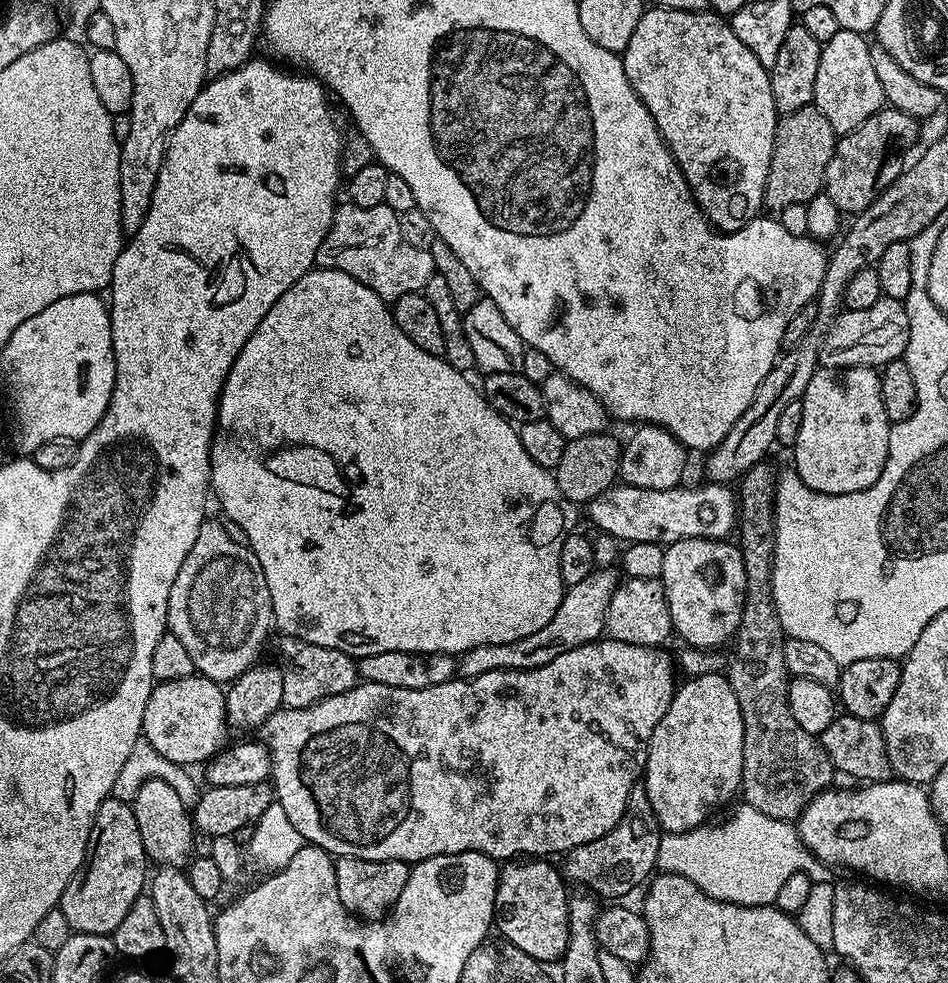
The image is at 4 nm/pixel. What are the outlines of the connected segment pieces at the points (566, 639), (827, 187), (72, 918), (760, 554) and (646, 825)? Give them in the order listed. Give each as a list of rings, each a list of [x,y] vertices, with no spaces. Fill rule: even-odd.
[[[596,567],[590,574],[590,578],[578,582],[578,586],[567,586],[558,610],[554,610],[554,618],[550,618],[550,622],[546,622],[542,630],[534,630],[534,634],[526,634],[526,638],[513,644],[474,646],[459,657],[459,675],[467,678],[478,674],[490,674],[490,670],[510,670],[511,668],[534,670],[546,666],[546,662],[554,662],[554,658],[558,658],[558,654],[566,654],[566,650],[595,644],[605,635],[606,610],[610,610],[610,598],[614,598],[614,590],[621,580],[621,573],[615,567]]]
[[[885,106],[879,112],[874,113],[862,126],[843,133],[836,141],[836,149],[830,158],[830,166],[826,166],[826,178],[824,179],[823,195],[838,206],[841,214],[859,214],[865,212],[892,183],[900,177],[906,167],[904,151],[920,136],[921,125],[912,116],[902,114],[902,110]]]
[[[109,798],[98,806],[94,826],[88,839],[88,853],[84,864],[70,878],[59,902],[59,909],[66,914],[73,932],[111,936],[122,923],[122,918],[146,888],[150,861],[138,834],[138,818],[134,818],[131,803]],[[149,867],[149,868],[148,868]],[[145,875],[145,876],[144,876]]]
[[[768,462],[755,464],[738,481],[738,547],[746,570],[746,590],[740,628],[734,637],[736,649],[727,661],[726,675],[742,710],[741,797],[762,814],[792,822],[799,819],[814,797],[833,785],[836,771],[819,739],[807,734],[795,721],[789,708],[790,677],[784,661],[786,637],[780,629],[780,619],[772,598],[775,505],[774,471]]]
[[[643,786],[634,787],[630,790],[628,809],[622,814],[618,826],[602,834],[602,838],[594,838],[594,842],[586,842],[567,852],[563,857],[562,875],[569,885],[580,884],[576,886],[597,897],[605,896],[608,902],[619,901],[624,898],[620,896],[630,895],[657,871],[661,835],[662,829],[656,821],[650,800],[646,798],[646,790]]]

